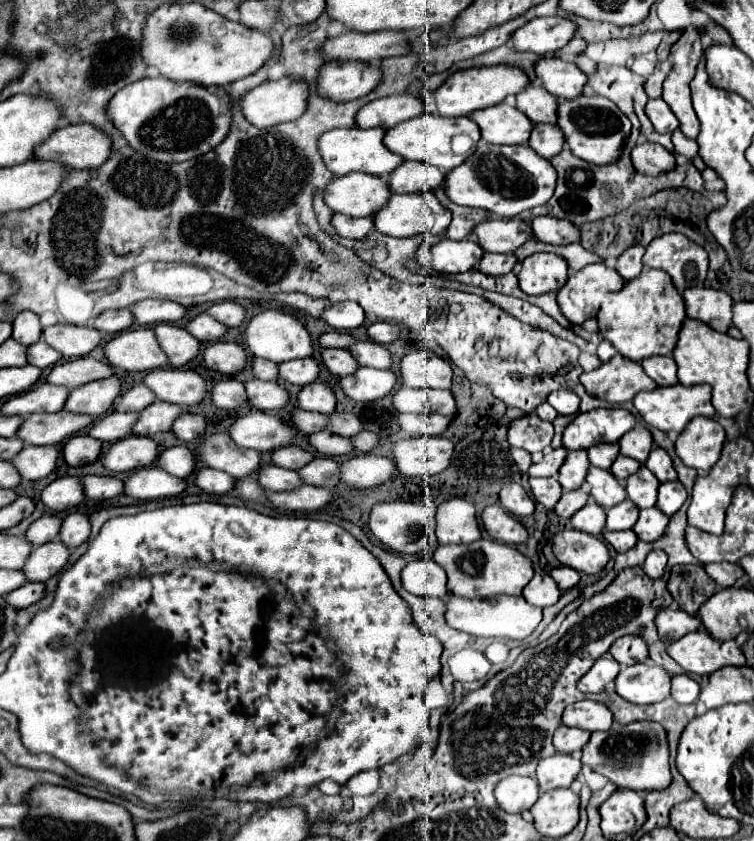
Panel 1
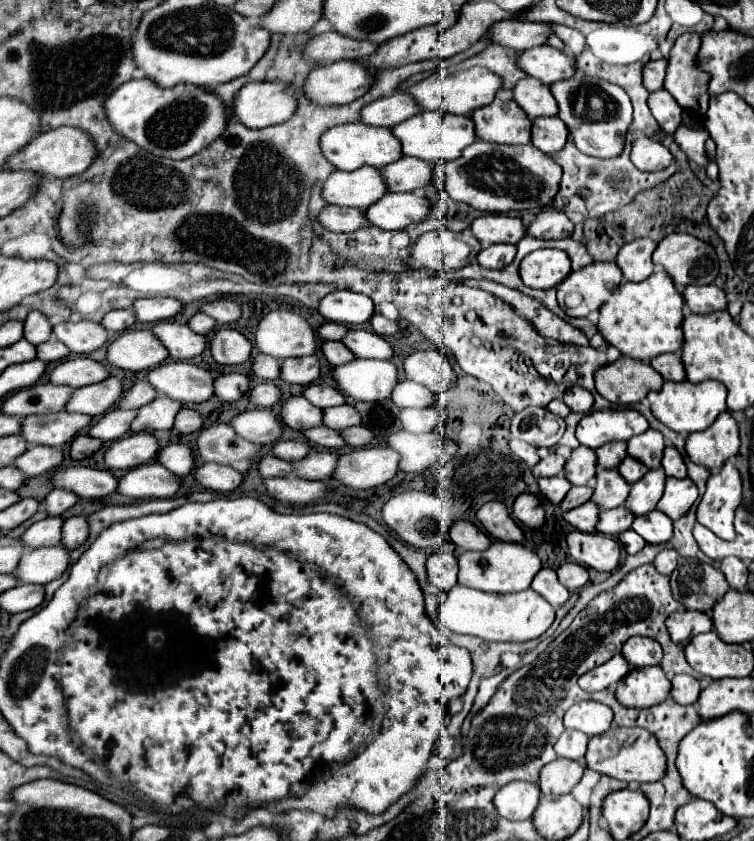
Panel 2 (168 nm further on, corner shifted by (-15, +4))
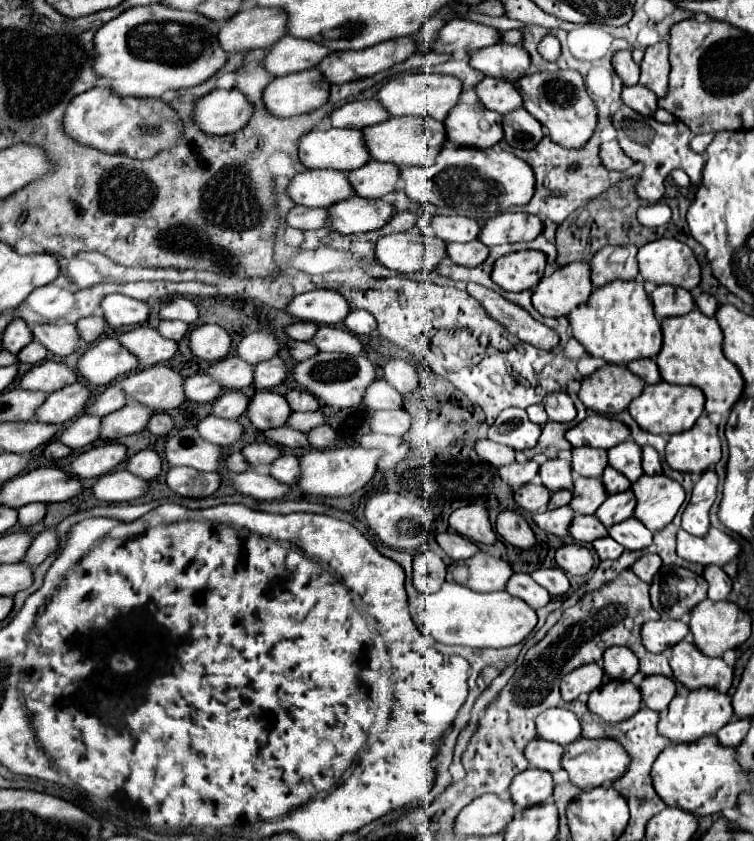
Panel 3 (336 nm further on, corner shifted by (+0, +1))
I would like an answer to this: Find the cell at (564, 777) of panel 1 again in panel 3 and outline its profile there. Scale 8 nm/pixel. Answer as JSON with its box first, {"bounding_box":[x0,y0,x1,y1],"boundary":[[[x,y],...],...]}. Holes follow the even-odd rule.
{"bounding_box":[510,768,554,808],"boundary":[[[528,768],[520,772],[510,786],[510,794],[516,806],[530,808],[546,802],[554,792],[554,780],[550,772],[540,768]]]}

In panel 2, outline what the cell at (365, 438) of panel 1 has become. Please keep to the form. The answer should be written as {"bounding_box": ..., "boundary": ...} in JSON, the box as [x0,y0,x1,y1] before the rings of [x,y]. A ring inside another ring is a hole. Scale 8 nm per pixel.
{"bounding_box":[341,427,373,447],"boundary":[[[347,427],[341,431],[341,437],[343,441],[349,445],[349,447],[365,447],[373,441],[373,433],[367,429],[367,427]]]}

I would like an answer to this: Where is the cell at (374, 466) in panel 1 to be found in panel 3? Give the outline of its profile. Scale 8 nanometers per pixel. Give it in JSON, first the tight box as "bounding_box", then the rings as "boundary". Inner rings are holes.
{"bounding_box":[298,446,382,496],"boundary":[[[362,446],[306,452],[300,458],[302,476],[298,480],[298,486],[306,494],[314,494],[314,496],[350,496],[372,480],[380,456],[382,454],[378,450],[366,450]]]}

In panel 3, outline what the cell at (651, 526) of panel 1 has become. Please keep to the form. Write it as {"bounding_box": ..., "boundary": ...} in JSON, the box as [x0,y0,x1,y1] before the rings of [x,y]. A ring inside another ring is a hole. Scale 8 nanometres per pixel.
{"bounding_box":[608,518,652,550],"boundary":[[[628,518],[608,530],[608,534],[626,550],[644,550],[652,544],[652,532],[636,518]]]}

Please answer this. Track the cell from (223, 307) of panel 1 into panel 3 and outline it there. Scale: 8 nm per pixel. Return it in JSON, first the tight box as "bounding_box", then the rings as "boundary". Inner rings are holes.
{"bounding_box":[160,296,200,324],"boundary":[[[176,296],[160,306],[160,318],[162,320],[182,320],[186,324],[196,324],[200,318],[200,308],[182,296]]]}

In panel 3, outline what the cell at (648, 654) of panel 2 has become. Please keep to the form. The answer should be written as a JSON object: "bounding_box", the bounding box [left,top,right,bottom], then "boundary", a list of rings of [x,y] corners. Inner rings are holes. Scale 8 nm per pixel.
{"bounding_box":[604,646,638,680],"boundary":[[[612,646],[604,652],[604,672],[612,680],[630,680],[638,672],[636,654],[624,646]]]}

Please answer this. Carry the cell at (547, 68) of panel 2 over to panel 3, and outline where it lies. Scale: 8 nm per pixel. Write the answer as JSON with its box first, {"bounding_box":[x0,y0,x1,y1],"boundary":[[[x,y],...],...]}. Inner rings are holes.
{"bounding_box":[470,42,530,80],"boundary":[[[506,42],[494,44],[488,48],[480,48],[470,54],[470,66],[484,72],[486,76],[504,78],[504,80],[520,80],[530,70],[530,54],[524,46],[510,46]]]}

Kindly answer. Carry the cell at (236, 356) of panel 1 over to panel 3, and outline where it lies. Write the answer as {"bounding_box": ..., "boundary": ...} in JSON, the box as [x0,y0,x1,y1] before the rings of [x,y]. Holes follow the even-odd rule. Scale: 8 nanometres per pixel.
{"bounding_box":[190,324,230,362],"boundary":[[[202,324],[190,332],[190,350],[194,356],[216,362],[230,352],[230,334],[218,324]]]}

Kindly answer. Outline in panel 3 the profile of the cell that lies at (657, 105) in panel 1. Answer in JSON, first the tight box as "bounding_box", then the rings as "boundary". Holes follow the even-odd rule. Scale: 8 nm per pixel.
{"bounding_box":[622,84,658,116],"boundary":[[[642,84],[624,86],[622,100],[624,100],[626,106],[630,106],[636,112],[640,112],[642,116],[654,116],[654,112],[658,110],[656,94],[652,90],[648,90],[648,88],[644,88]]]}

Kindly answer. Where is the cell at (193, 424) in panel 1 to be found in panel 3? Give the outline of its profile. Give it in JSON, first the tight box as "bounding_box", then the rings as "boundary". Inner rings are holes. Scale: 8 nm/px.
{"bounding_box":[148,412,174,436],"boundary":[[[156,412],[148,422],[148,430],[156,436],[166,436],[172,428],[174,428],[174,420],[166,412]]]}

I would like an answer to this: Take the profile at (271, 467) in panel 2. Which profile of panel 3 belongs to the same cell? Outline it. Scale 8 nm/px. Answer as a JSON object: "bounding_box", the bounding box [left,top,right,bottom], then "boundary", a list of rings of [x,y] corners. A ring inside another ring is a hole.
{"bounding_box":[226,452,250,472],"boundary":[[[234,452],[232,456],[226,458],[226,468],[230,472],[246,472],[246,470],[250,470],[250,464],[244,460],[242,452]]]}

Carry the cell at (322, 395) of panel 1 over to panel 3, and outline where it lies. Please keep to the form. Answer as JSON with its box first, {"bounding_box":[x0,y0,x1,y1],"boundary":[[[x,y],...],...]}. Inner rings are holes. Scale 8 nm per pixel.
{"bounding_box":[286,390,320,412],"boundary":[[[290,390],[286,394],[286,400],[288,400],[292,410],[300,410],[300,412],[310,412],[310,410],[318,410],[320,408],[318,400],[312,394],[304,392],[304,390],[302,392],[300,390]]]}

